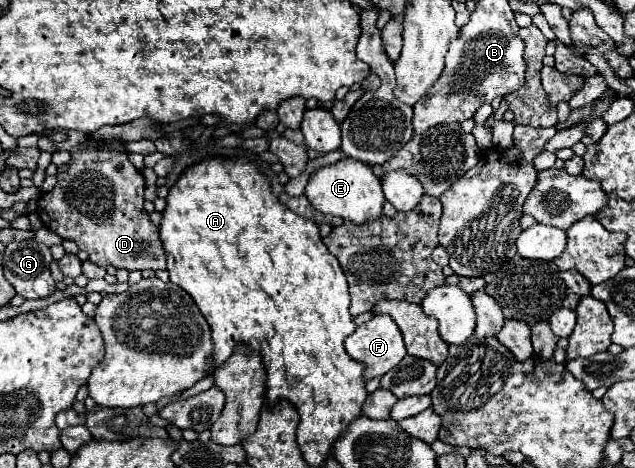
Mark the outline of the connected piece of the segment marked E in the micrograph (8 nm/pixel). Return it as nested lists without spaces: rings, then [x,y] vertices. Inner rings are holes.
[[[347,156],[331,166],[319,168],[309,178],[305,196],[309,198],[309,202],[315,210],[319,210],[323,214],[339,216],[343,220],[351,220],[353,224],[365,224],[365,222],[371,222],[371,220],[377,220],[379,216],[383,216],[385,196],[381,190],[381,180],[375,176],[375,172],[367,164],[363,164],[359,160],[351,160]]]

